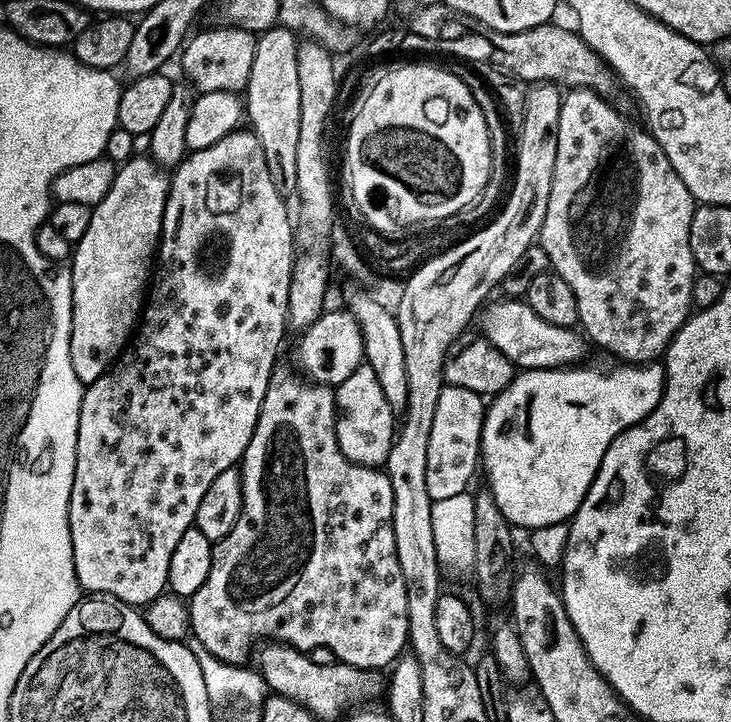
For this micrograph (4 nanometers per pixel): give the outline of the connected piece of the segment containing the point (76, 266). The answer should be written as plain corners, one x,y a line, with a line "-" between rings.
133,155
117,167
106,198
92,208
90,226
74,245
70,257
70,364
85,386
93,384
107,372
116,363
116,357
125,351
137,331
146,304
146,293
160,246
160,232
164,229
170,176
155,160
144,156

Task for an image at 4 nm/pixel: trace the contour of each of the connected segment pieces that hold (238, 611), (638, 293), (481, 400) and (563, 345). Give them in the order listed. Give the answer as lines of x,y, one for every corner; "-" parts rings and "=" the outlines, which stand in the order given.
277,366
272,372
266,398
262,398
262,410
258,414
254,434
246,446
244,459
238,465
242,482
242,514
238,522
234,522
234,530
230,530
226,538
215,541
210,574
206,574
206,582
202,582
199,590
190,597
190,603
187,605
190,632
192,636
196,635
194,638
197,643
206,646
210,654
214,654
227,664
247,665
253,651
252,643
255,640
260,640
259,642
269,640
288,644
291,648
297,648
299,652
309,654
315,653
315,648
329,648
339,663
349,664
355,668
384,670
395,664
408,644
406,582
402,578
402,566
398,562
398,550
394,546
392,525
394,490
390,486
387,471
357,464
340,447
340,440
336,437
338,413
335,391
327,384
318,384
305,378
295,367
292,368
=
572,88
561,99
558,114
558,150
554,158
554,178
550,182
550,202
546,206
546,218
540,227
538,243
540,249
548,255
551,271
568,283
574,290
574,298
578,302
579,327
586,333
593,345
601,344
609,348
624,362
652,362
656,355
667,349
676,331
684,325
690,315
690,307
694,304
692,297
693,283
698,276
698,265
693,255
692,238
694,231
692,215
698,209
697,201
692,199
690,190
678,178
674,166
670,166
670,158
662,150
662,146
647,131
636,132
636,128
612,105
611,99
605,98
588,88
=
450,384
438,394
438,407
434,409
434,423
430,429
430,447
426,450
426,490
430,490
433,501
469,491
468,483
481,463
480,439
485,411
485,397
474,390
=
500,298
497,304
491,304
489,303
482,312
482,335
491,344
498,346
498,350
502,350
517,369
576,366
583,361
580,359
587,354
588,348
590,349
589,341
575,327
554,326
538,318
538,314
534,314
534,310
523,299

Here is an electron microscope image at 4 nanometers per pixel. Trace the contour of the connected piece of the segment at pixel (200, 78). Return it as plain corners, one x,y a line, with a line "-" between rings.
211,26
205,32
197,31
182,49
184,72
193,89
200,92
234,92
247,89
250,65
254,63
256,36
241,28

